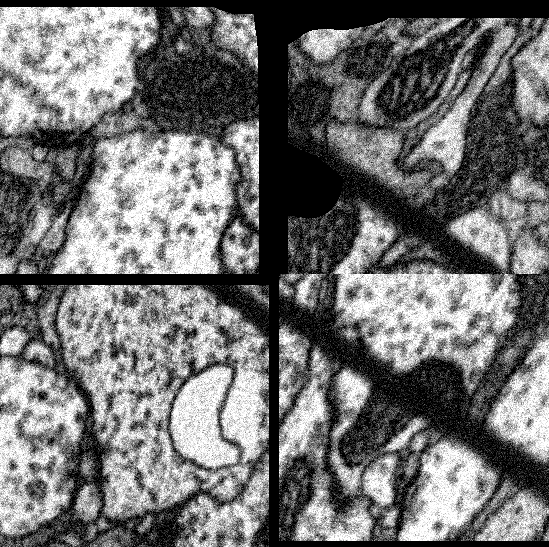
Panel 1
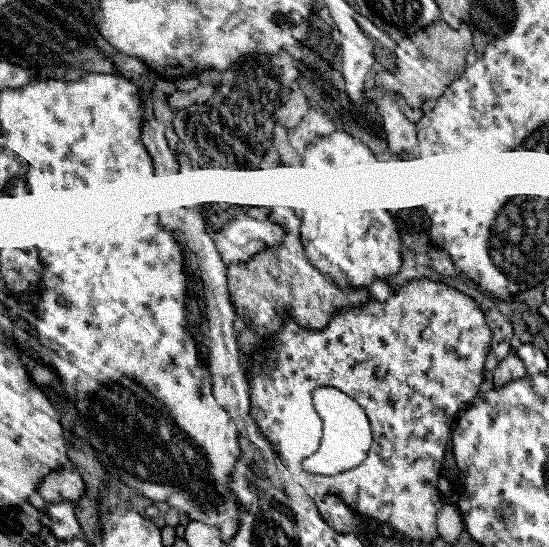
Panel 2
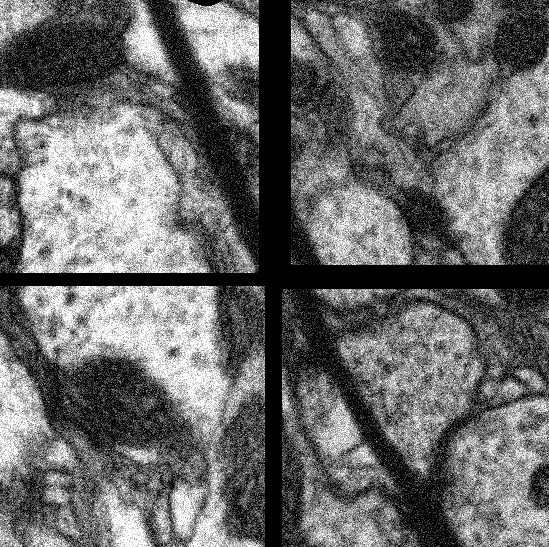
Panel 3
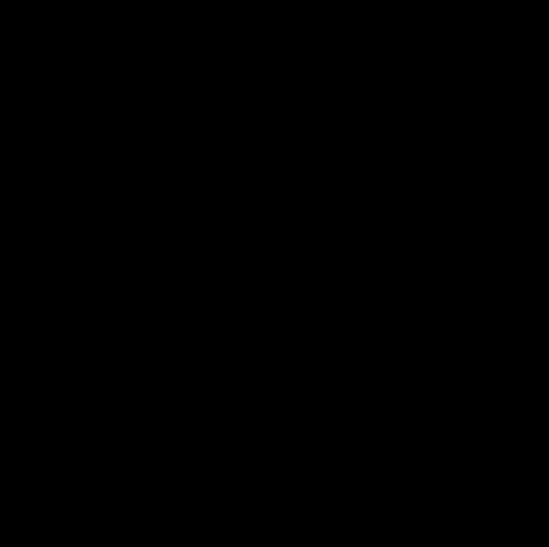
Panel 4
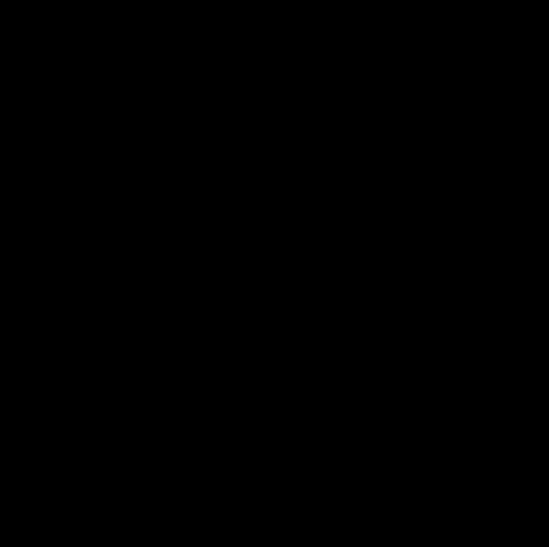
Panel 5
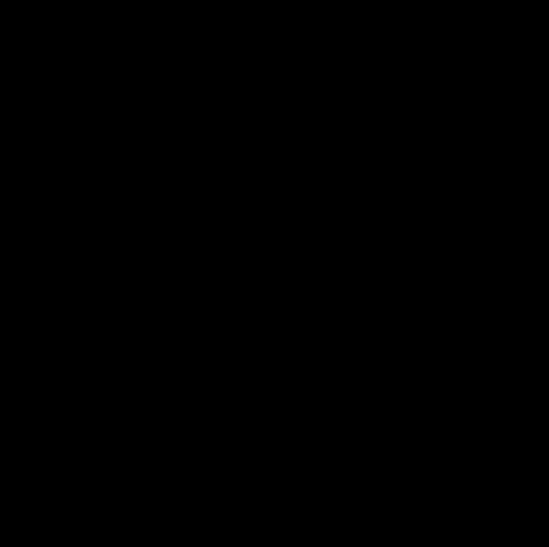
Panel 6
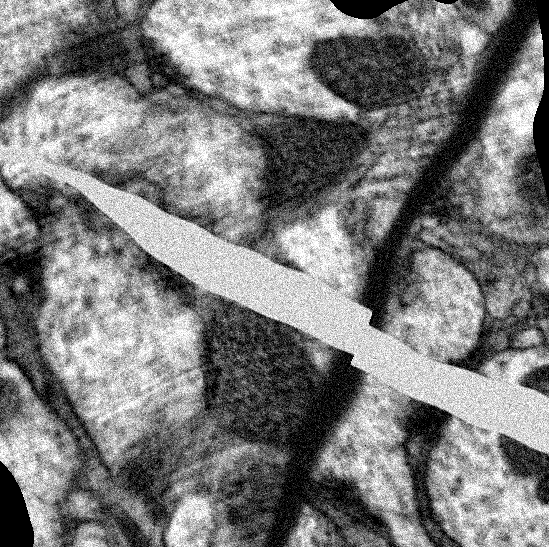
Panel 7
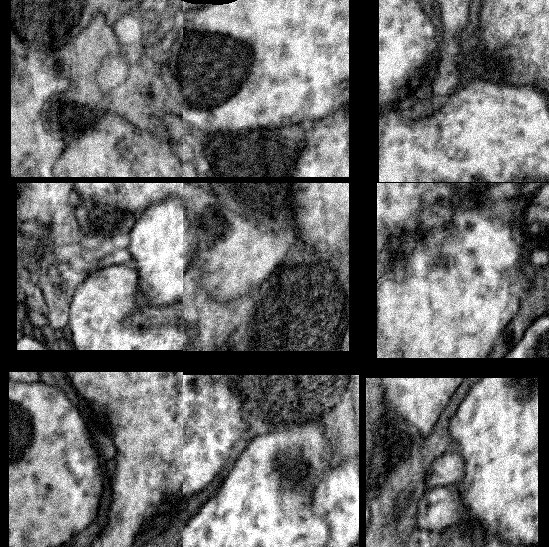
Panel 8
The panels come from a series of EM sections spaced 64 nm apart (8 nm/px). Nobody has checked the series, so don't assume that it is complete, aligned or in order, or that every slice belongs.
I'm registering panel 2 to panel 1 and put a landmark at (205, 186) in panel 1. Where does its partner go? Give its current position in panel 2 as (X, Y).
(30, 128)

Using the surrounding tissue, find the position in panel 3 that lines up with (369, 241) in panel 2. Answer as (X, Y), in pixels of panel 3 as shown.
(378, 236)

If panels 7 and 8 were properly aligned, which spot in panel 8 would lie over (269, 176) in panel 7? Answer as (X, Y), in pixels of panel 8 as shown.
(296, 187)

